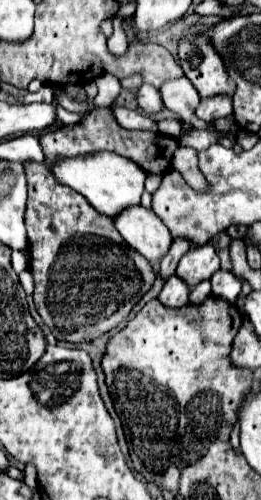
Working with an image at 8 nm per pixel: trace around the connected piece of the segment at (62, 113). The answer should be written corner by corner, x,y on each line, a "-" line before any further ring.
55,104
55,108
57,108
57,118
59,118
59,122
63,122
63,124
77,124
77,122
83,120
83,114
67,112
67,110
63,110
63,108
57,106
57,104

